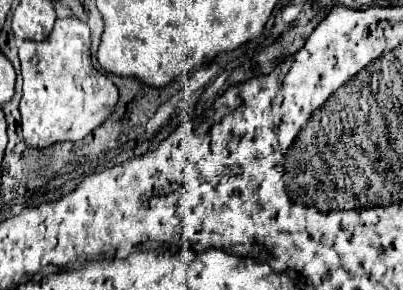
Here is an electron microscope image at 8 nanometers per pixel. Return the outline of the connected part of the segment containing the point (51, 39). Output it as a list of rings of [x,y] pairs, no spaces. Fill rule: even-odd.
[[[78,18],[56,20],[54,30],[44,42],[22,42],[18,56],[24,78],[20,114],[28,146],[46,148],[56,142],[82,140],[114,110],[118,90],[106,74],[92,66],[90,30]]]

